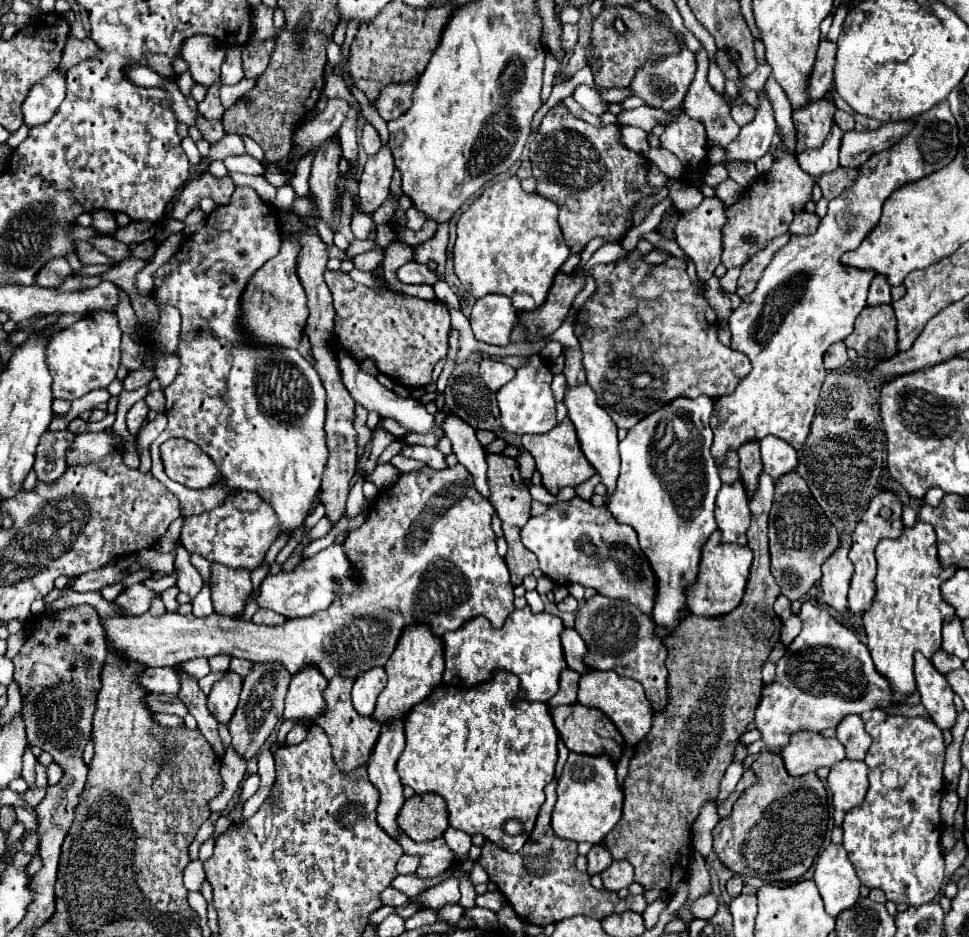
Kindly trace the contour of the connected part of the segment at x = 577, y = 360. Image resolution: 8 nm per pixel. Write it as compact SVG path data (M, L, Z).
M564 347L564 355L566 355L564 375L566 375L568 387L576 387L576 385L586 383L586 377L584 377L584 365L582 365L582 353L576 353L576 351Z

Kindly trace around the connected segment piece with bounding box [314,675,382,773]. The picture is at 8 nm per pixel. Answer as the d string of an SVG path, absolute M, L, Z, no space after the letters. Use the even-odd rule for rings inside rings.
M334 675L334 679L328 683L328 687L324 691L326 711L322 711L322 715L318 715L318 719L314 721L330 737L334 761L338 767L342 767L344 773L350 773L358 765L368 763L368 757L372 753L372 747L374 747L374 743L380 735L380 727L382 727L380 723L374 723L372 717L364 717L354 711L354 705L350 703L352 685L354 685L354 679L344 679L342 675Z

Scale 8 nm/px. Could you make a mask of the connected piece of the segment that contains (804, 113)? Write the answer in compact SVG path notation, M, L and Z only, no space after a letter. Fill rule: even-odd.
M826 99L810 103L810 107L804 107L800 111L794 111L792 119L798 131L798 145L796 153L802 153L804 149L818 149L822 147L826 135L832 127L834 109Z

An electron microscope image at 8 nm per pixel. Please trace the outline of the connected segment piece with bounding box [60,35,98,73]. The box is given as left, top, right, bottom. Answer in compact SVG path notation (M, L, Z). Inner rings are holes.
M70 35L68 41L66 41L66 47L64 47L64 57L60 61L60 71L66 73L78 61L84 61L84 59L94 57L96 55L96 49L98 49L98 45L90 37L86 37L84 41L80 41L74 35Z

